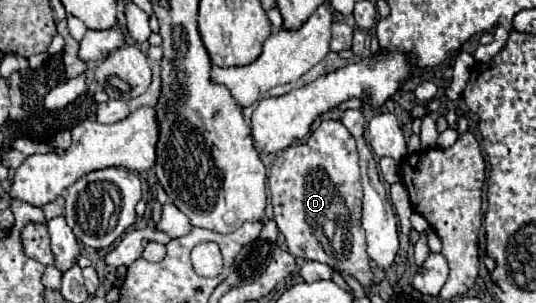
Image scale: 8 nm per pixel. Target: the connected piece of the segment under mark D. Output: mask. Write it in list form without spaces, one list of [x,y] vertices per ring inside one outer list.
[[[324,119],[304,145],[278,153],[268,177],[274,219],[294,257],[326,263],[356,277],[362,287],[372,285],[364,229],[360,225],[362,185],[358,151],[352,133],[342,121]]]

